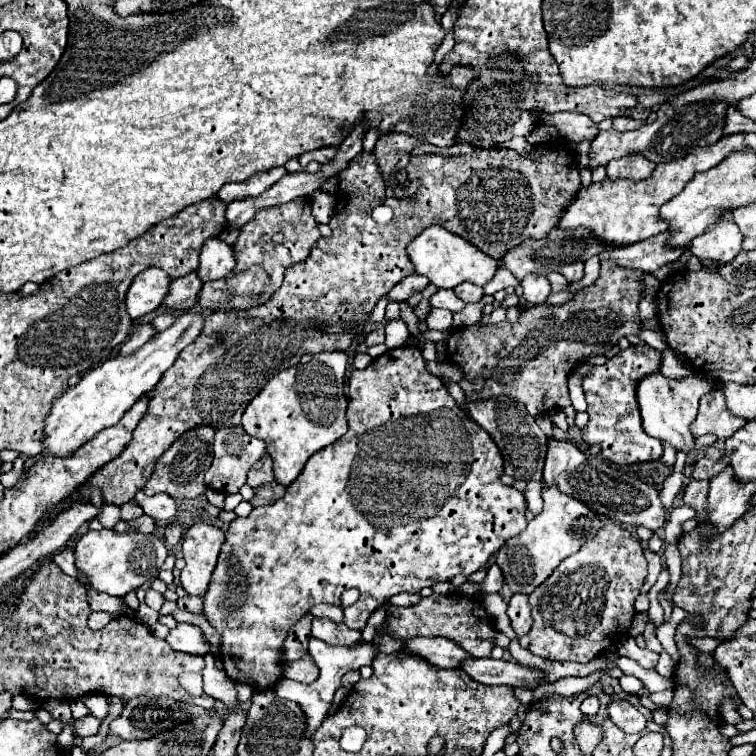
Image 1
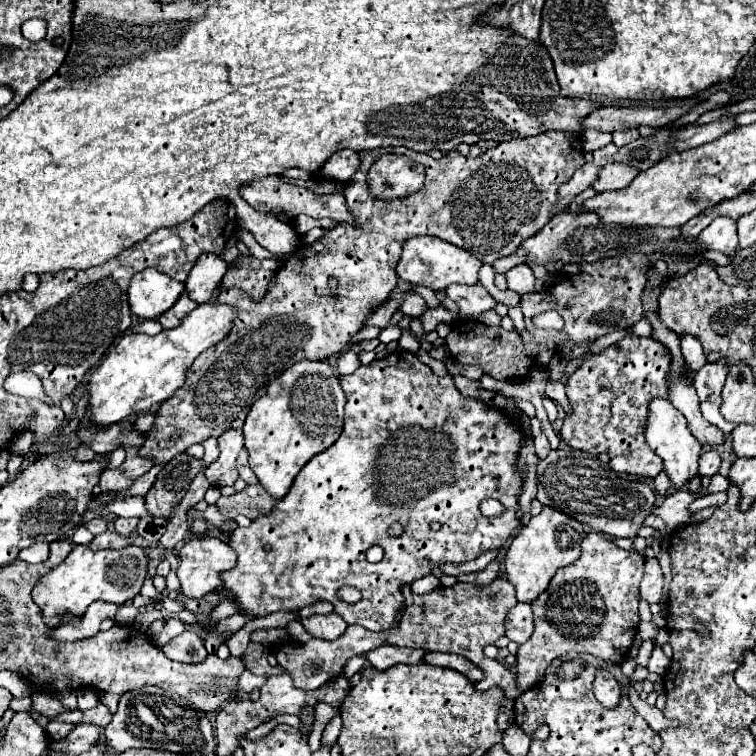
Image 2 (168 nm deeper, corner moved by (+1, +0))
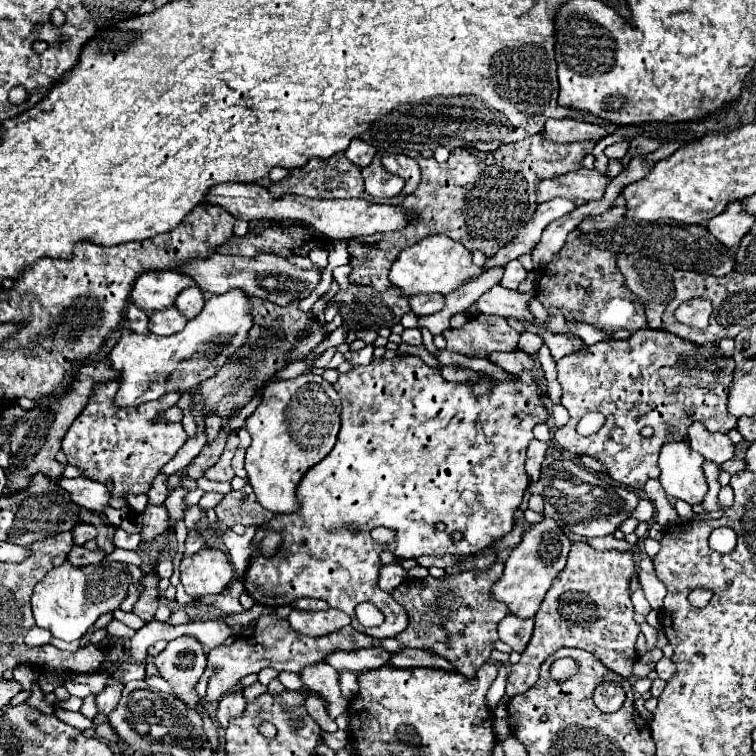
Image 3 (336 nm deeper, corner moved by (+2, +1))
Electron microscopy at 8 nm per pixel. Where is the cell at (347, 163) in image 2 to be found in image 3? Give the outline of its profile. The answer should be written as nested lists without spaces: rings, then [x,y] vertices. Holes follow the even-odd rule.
[[[352,140],[350,142],[350,146],[348,146],[348,150],[344,152],[344,156],[352,162],[352,164],[356,164],[356,166],[368,166],[370,164],[370,160],[372,160],[372,156],[376,154],[376,148],[374,146],[370,146],[370,144],[366,144],[364,140]]]

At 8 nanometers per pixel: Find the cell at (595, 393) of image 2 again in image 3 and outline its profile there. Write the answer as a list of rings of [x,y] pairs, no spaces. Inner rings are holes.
[[[642,328],[634,332],[628,340],[602,340],[598,344],[588,346],[586,350],[568,354],[558,360],[558,380],[562,384],[562,404],[570,412],[570,420],[564,428],[556,430],[554,440],[560,448],[582,456],[594,456],[598,458],[612,480],[632,486],[636,490],[642,490],[646,480],[658,478],[658,452],[660,446],[668,440],[682,440],[686,438],[686,428],[692,420],[702,422],[710,432],[722,432],[736,428],[736,416],[730,416],[726,410],[728,400],[728,384],[732,382],[732,370],[734,360],[724,358],[718,352],[716,344],[694,344],[688,340],[682,340],[678,336],[670,336],[666,330],[650,330]],[[586,412],[602,412],[606,416],[606,424],[592,436],[580,436],[576,432],[576,424]],[[642,428],[654,428],[654,434],[650,438],[642,436]]]

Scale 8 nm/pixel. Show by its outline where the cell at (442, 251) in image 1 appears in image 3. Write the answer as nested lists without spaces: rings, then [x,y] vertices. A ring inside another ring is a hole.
[[[434,234],[434,236],[422,238],[418,244],[408,246],[402,254],[398,254],[398,258],[390,268],[390,282],[398,286],[406,296],[414,296],[420,292],[450,294],[480,274],[482,274],[482,268],[478,268],[472,262],[472,254],[460,242],[454,242],[448,236]]]

